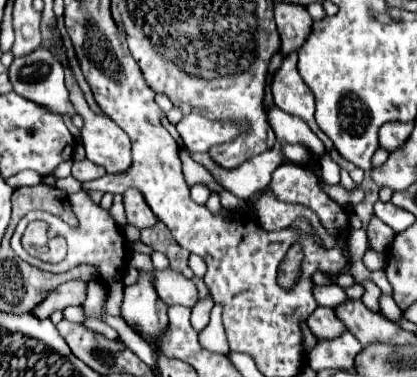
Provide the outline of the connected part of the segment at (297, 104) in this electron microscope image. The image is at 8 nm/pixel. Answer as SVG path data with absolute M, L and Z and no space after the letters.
M289 53L285 57L281 69L275 73L271 89L275 105L285 113L303 119L311 127L311 131L323 141L329 153L333 149L333 143L315 123L315 97L311 89L305 85L305 81L301 81L301 75L297 73L297 53Z

